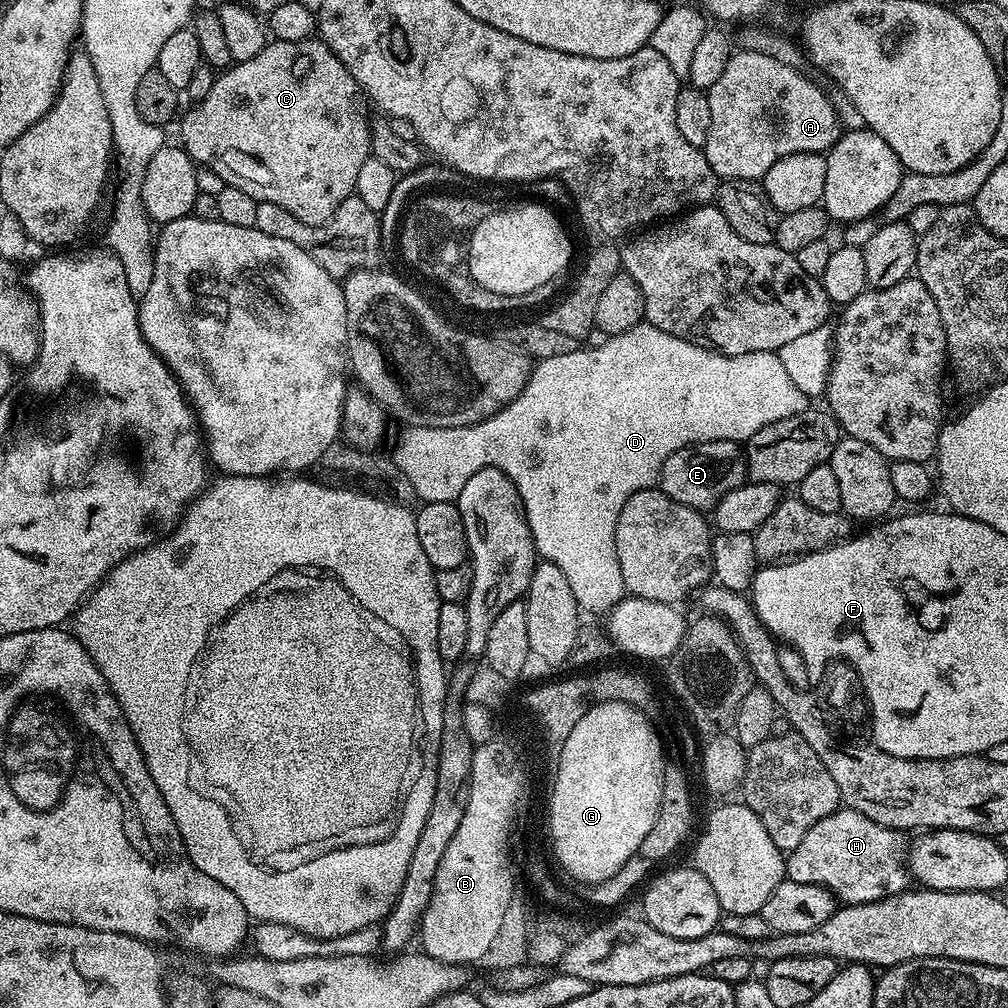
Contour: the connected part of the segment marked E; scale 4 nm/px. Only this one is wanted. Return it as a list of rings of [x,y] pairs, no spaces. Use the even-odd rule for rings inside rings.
[[[715,440],[692,444],[666,458],[666,466],[660,471],[659,489],[674,502],[697,510],[711,510],[717,502],[726,498],[732,488],[745,483],[746,456],[741,445],[734,440]]]

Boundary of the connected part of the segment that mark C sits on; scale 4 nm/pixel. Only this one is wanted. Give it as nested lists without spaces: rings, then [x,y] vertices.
[[[319,38],[303,40],[302,42],[282,42],[272,40],[265,44],[264,49],[254,58],[233,63],[232,67],[221,71],[213,79],[210,86],[210,94],[206,94],[201,100],[195,101],[192,109],[181,115],[180,120],[180,140],[179,147],[191,160],[196,161],[197,165],[218,174],[226,183],[227,187],[243,190],[250,194],[258,202],[274,202],[274,206],[282,206],[282,210],[290,210],[294,218],[298,218],[307,224],[321,224],[326,222],[338,210],[338,206],[347,196],[353,195],[356,191],[358,174],[362,170],[362,162],[366,162],[372,155],[372,133],[373,125],[368,125],[368,112],[364,109],[364,104],[360,101],[362,89],[353,78],[350,70],[338,57],[332,53],[330,46]]]

